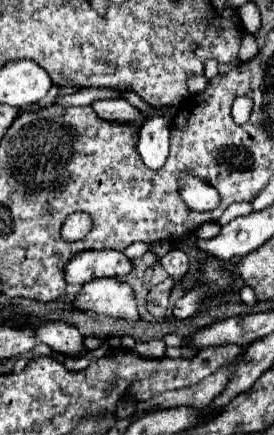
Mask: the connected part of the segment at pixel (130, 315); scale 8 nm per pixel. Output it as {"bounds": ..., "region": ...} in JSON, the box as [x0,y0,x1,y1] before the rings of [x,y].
{"bounds":[73,278,139,320],"region":[[[99,278],[83,284],[73,306],[79,310],[93,310],[95,314],[107,314],[115,320],[139,320],[133,288],[119,278]]]}

